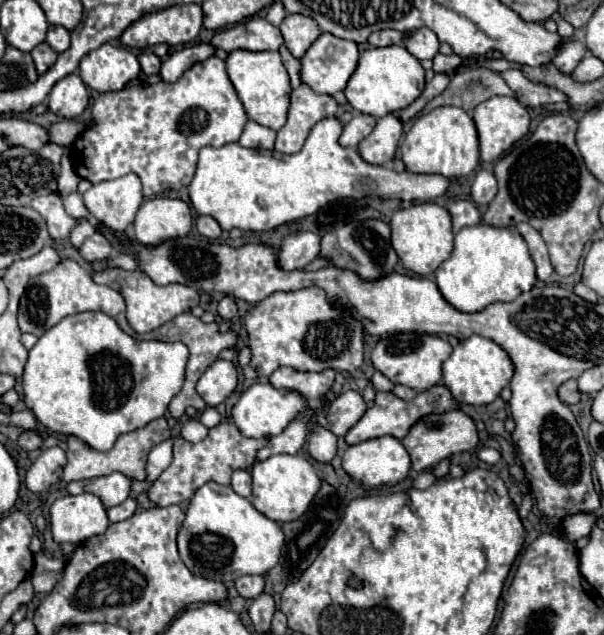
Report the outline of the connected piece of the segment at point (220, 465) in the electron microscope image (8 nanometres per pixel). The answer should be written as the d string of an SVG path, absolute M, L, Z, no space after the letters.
M221 422L219 426L211 428L209 436L197 444L191 444L183 438L175 438L173 462L151 484L149 500L157 506L171 506L171 504L181 504L181 502L191 500L195 490L201 488L209 480L229 486L231 474L235 470L249 470L257 462L255 454L263 444L265 444L265 438L247 438L239 432L239 428L233 422Z

